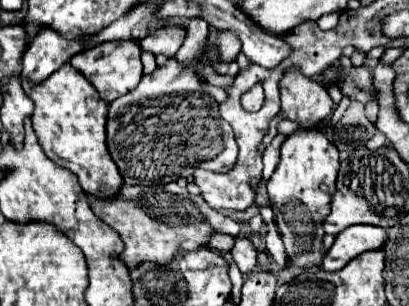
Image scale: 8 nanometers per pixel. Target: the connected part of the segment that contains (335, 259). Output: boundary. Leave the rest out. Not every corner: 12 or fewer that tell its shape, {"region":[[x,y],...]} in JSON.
{"region":[[368,224],[342,230],[322,266],[344,268],[362,252],[382,250],[386,230]]}

